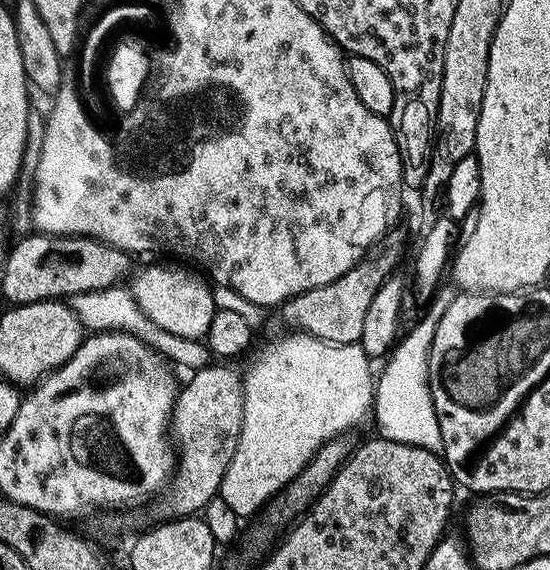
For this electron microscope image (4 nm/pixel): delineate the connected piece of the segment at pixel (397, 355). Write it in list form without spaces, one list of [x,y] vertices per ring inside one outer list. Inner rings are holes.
[[[448,283],[443,284],[435,293],[432,301],[412,330],[405,332],[394,345],[381,375],[375,382],[373,418],[376,417],[377,434],[386,440],[400,444],[416,445],[436,451],[441,448],[439,422],[436,421],[434,402],[431,399],[432,364],[430,347],[435,337],[437,325],[447,312],[448,305],[457,300],[457,288]]]

